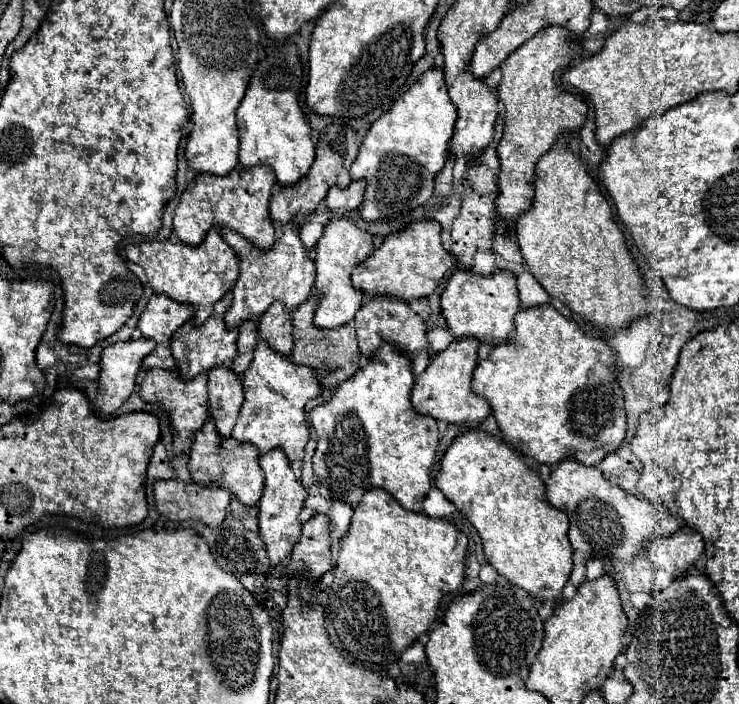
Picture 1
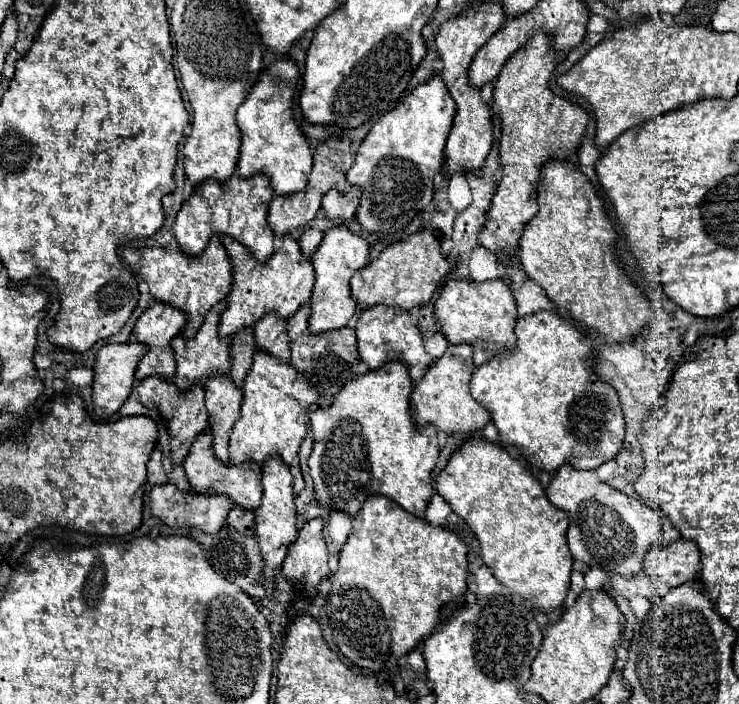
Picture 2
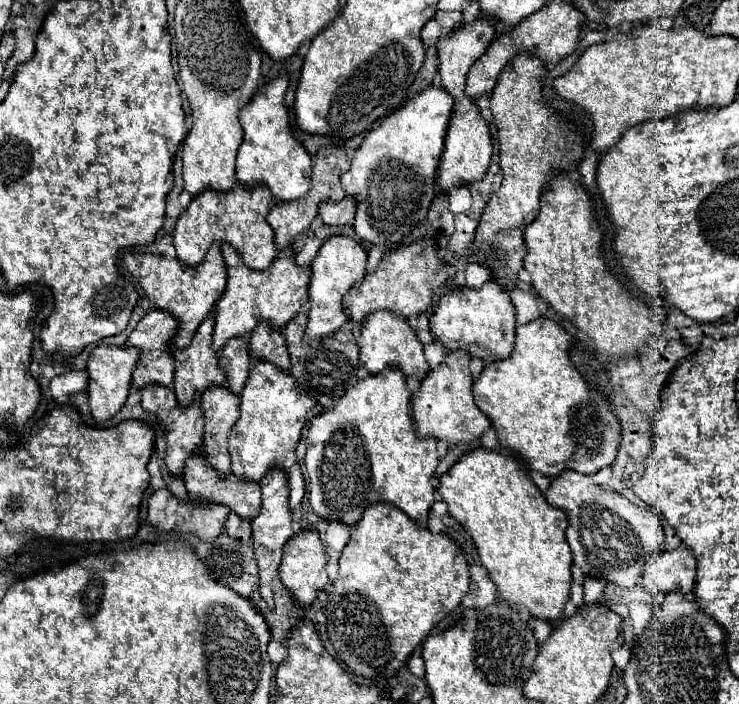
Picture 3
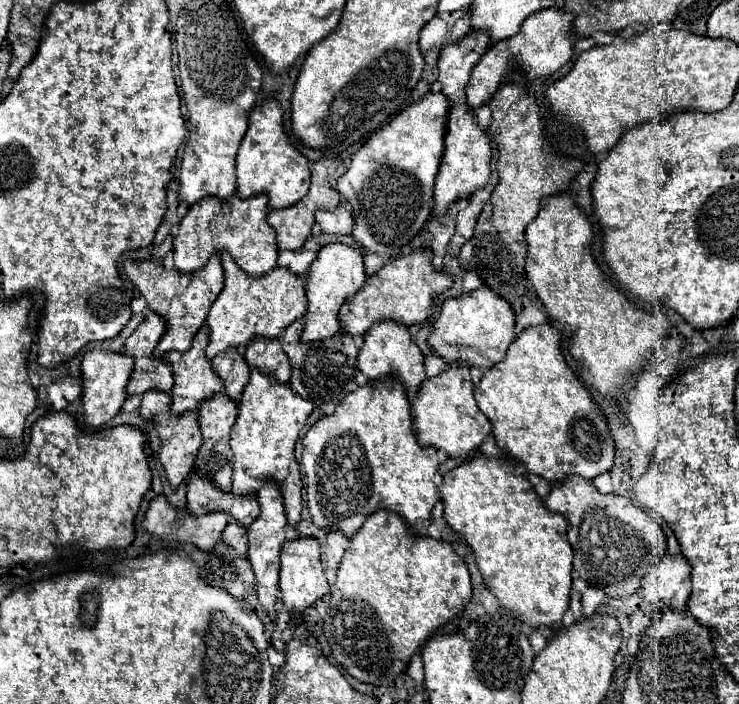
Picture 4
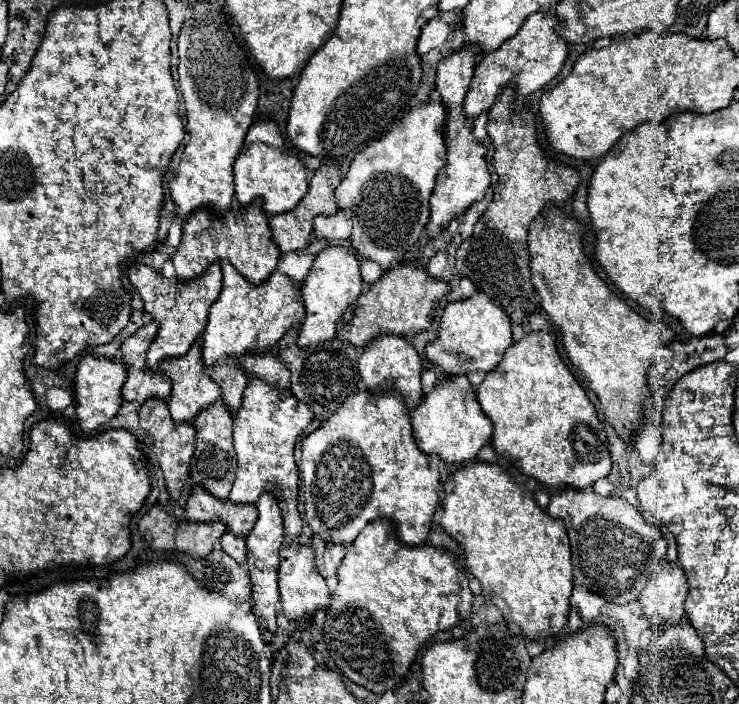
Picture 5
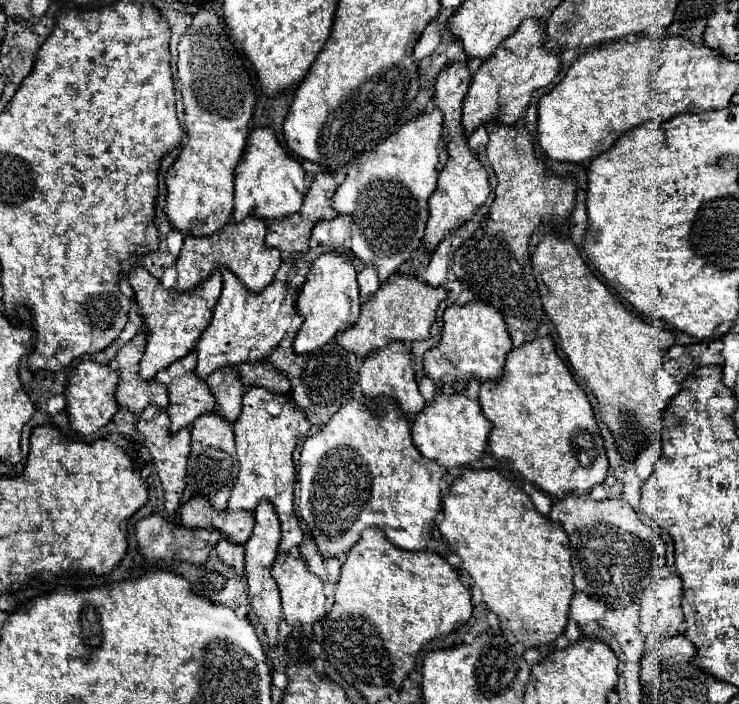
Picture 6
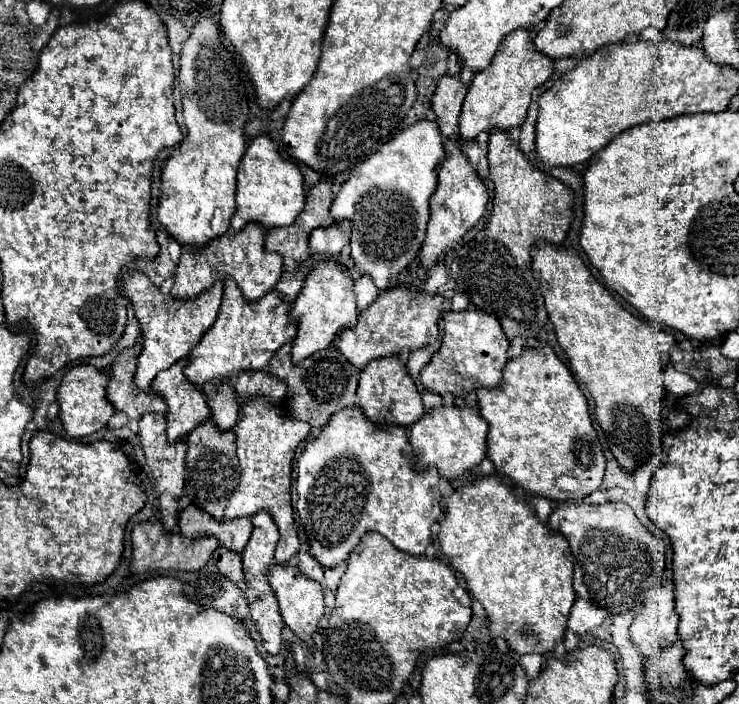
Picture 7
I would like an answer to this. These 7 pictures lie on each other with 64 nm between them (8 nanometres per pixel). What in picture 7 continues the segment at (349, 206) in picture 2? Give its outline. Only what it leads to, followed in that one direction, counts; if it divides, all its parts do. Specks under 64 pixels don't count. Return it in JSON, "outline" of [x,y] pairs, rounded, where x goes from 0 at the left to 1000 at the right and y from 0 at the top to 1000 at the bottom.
{"outline":[[[471,315],[463,318],[452,318],[444,324],[433,324],[425,327],[419,332],[419,352],[428,361],[438,361],[444,366],[457,364],[460,355],[474,344],[474,321]]]}

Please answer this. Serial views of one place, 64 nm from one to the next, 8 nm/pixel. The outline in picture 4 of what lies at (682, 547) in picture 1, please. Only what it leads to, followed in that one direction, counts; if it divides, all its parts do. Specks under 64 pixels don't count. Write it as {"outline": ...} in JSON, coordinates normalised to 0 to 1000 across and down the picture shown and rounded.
{"outline":[[[917,787],[917,790],[899,790],[899,793],[893,793],[893,798],[871,818],[871,824],[869,824],[869,838],[866,838],[866,844],[869,844],[869,849],[874,852],[874,855],[880,855],[882,861],[888,861],[888,864],[907,864],[907,866],[912,866],[912,869],[923,869],[923,866],[928,866],[926,864],[926,858],[928,858],[928,852],[931,852],[931,847],[934,847],[934,804],[931,804],[931,798],[926,795],[926,790],[923,787]]]}

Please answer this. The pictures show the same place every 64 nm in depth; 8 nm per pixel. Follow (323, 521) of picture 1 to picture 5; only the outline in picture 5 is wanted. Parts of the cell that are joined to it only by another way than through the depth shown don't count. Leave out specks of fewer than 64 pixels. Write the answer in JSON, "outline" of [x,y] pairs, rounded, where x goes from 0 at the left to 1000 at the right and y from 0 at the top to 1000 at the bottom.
{"outline":[[[403,773],[379,778],[376,832],[379,832],[382,866],[384,866],[390,881],[403,881],[403,878],[417,878],[419,881],[430,866],[444,864],[447,844],[444,844],[444,835],[441,835],[441,824],[428,810],[422,778],[411,778],[411,776],[403,776]]]}

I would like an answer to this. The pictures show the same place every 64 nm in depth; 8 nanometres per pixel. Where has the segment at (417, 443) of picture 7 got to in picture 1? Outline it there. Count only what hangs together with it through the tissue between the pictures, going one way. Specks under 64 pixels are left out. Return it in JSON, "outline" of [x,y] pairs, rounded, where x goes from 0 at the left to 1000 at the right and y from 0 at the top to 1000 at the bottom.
{"outline":[[[625,480],[614,483],[601,500],[587,503],[582,509],[579,523],[563,537],[558,554],[558,577],[566,588],[622,605],[636,605],[636,602],[647,605],[663,591],[663,574],[658,574],[658,568],[652,568],[636,554],[639,528],[644,523],[644,497],[647,497],[644,483]]]}

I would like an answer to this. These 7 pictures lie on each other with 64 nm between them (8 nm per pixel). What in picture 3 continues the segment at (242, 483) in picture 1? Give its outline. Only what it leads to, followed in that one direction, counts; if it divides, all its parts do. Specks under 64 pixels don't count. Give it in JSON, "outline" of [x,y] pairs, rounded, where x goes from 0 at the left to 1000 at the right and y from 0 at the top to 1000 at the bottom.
{"outline":[[[271,639],[260,651],[254,651],[254,659],[249,665],[249,688],[260,716],[300,716],[330,739],[344,739],[352,730],[352,690],[341,690],[341,685],[330,685],[330,690],[325,690],[325,685],[319,685],[314,673],[309,679],[298,679],[292,668],[287,668],[287,662],[276,662]]]}

